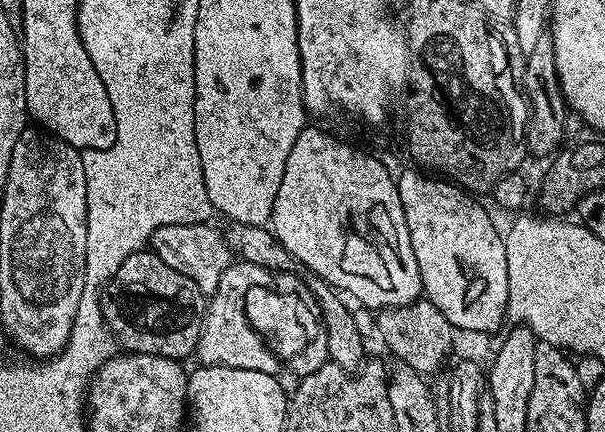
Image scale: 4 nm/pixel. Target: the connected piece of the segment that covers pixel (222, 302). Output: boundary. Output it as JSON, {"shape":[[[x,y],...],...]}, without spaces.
{"shape":[[[232,261],[229,269],[221,273],[221,281],[217,281],[217,289],[209,297],[201,337],[195,347],[195,355],[202,366],[253,369],[253,373],[269,373],[274,376],[280,374],[280,358],[267,347],[264,338],[251,327],[245,313],[245,297],[249,289],[253,286],[270,287],[272,283],[271,271],[261,265],[244,261]]]}

